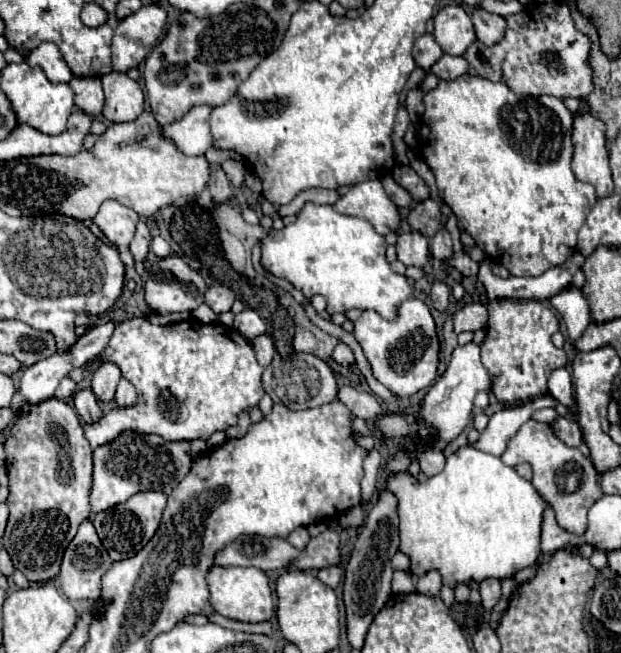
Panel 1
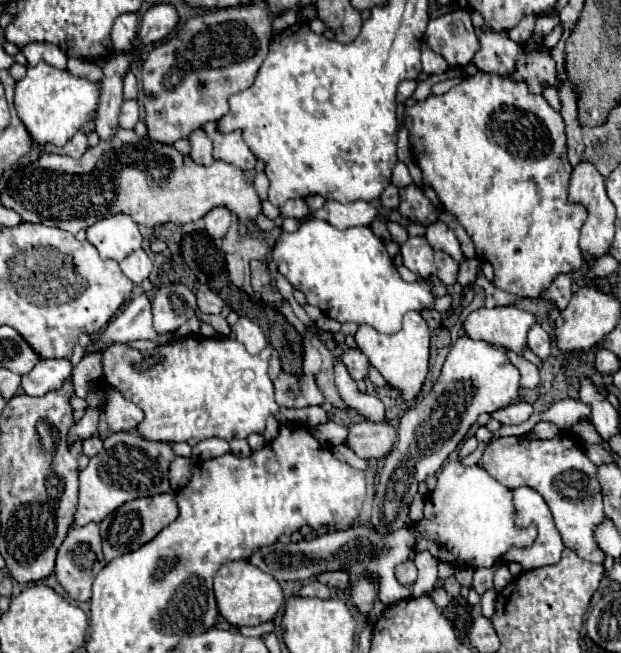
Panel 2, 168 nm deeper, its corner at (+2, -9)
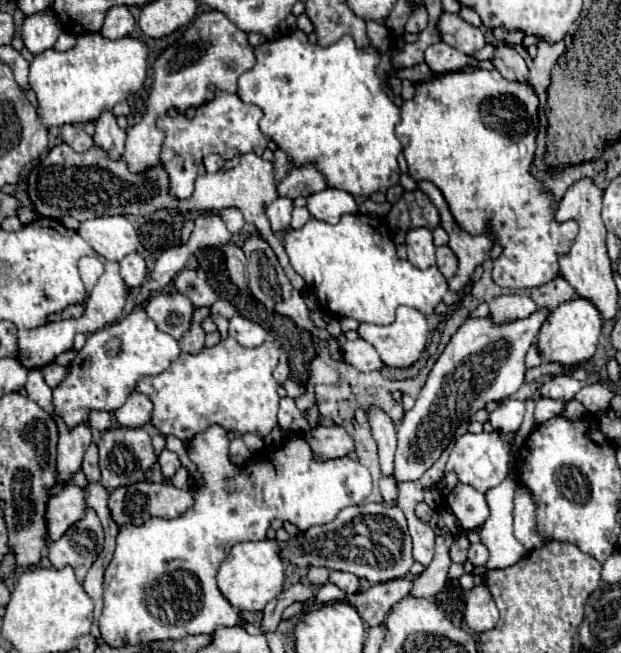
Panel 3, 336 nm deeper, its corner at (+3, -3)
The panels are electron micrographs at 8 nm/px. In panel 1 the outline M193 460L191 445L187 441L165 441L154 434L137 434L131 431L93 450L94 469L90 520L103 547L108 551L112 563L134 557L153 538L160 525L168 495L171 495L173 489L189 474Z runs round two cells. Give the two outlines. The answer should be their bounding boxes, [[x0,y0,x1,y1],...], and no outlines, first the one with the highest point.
[[91,431,194,515],[90,491,168,563]]

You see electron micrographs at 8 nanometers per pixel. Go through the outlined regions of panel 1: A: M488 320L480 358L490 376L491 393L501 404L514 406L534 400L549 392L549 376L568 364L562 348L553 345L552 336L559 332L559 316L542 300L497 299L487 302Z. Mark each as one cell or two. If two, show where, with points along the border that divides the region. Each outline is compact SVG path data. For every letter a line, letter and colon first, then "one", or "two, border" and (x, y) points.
A: one

